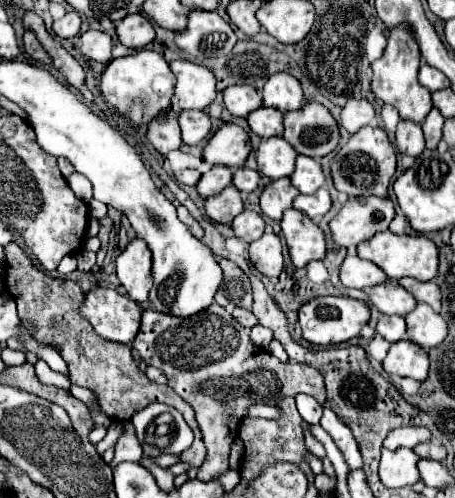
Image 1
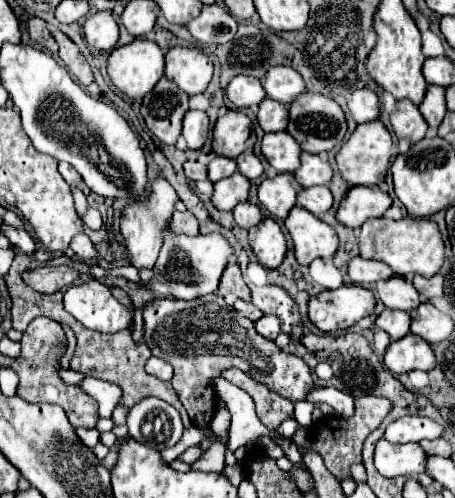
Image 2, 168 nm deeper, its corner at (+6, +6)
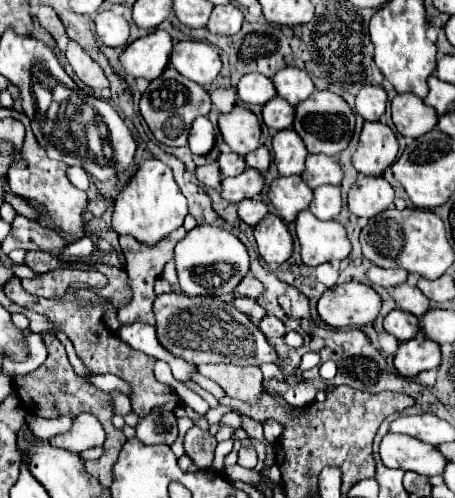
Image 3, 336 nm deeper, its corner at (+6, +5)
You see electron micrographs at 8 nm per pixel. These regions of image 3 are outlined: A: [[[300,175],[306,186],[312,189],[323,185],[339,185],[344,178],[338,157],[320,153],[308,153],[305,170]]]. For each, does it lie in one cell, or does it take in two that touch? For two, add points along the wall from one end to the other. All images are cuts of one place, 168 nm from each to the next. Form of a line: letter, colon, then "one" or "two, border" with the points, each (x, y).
A: one

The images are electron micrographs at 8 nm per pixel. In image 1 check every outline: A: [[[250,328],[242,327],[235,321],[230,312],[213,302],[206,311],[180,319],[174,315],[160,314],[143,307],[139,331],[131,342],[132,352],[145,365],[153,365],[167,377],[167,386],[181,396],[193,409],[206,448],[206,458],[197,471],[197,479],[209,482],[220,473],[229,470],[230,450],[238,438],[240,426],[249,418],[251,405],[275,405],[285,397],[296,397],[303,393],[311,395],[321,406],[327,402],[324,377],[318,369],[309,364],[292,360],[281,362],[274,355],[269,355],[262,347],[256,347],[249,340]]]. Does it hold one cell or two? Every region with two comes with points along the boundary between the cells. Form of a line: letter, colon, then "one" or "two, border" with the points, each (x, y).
A: one

